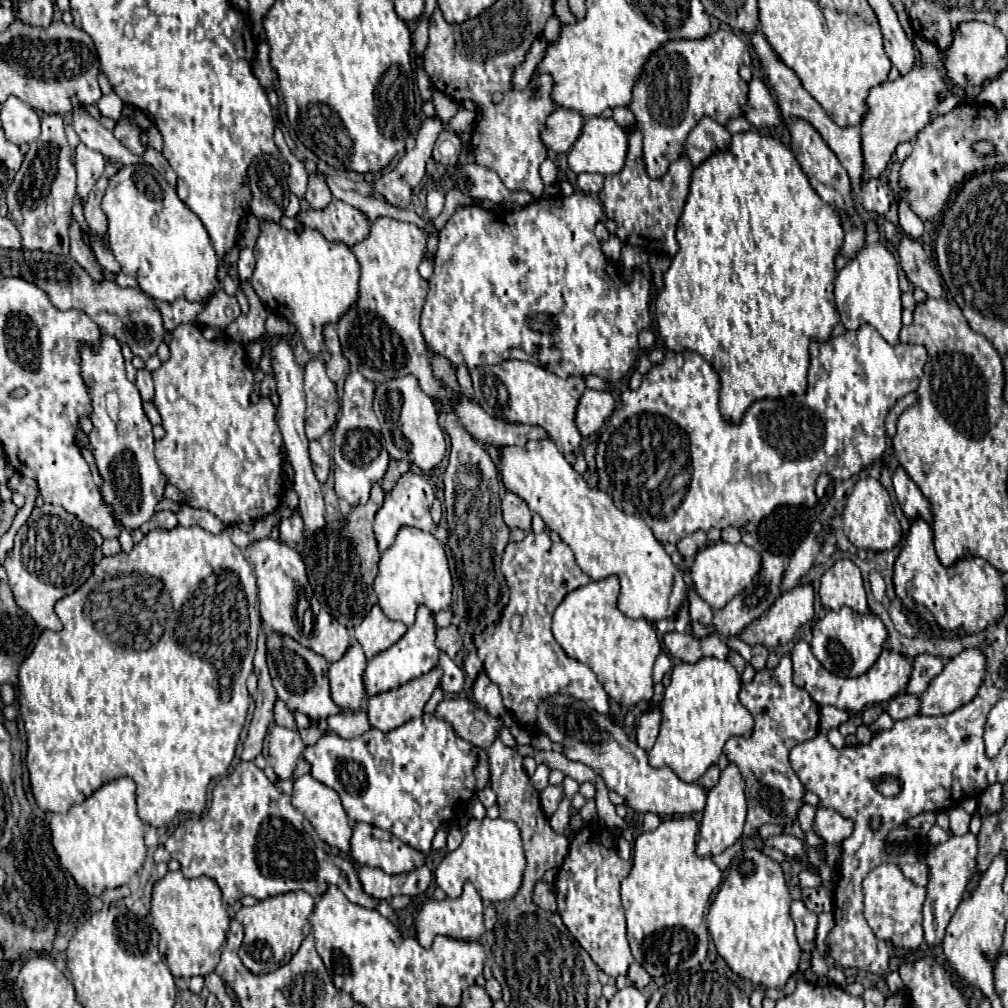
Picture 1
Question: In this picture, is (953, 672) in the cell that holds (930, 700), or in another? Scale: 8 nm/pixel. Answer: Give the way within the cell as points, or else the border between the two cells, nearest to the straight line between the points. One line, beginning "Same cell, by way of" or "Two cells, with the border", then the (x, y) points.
Same cell, by way of (935, 698), (939, 685)

